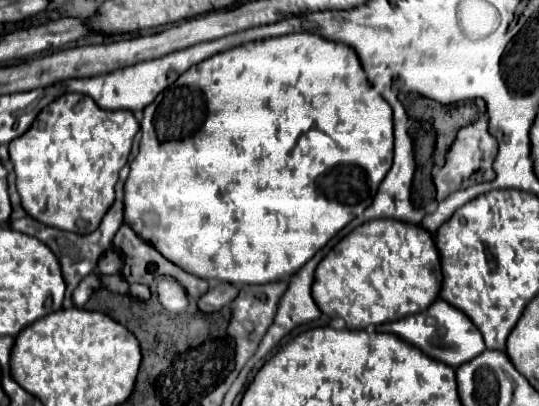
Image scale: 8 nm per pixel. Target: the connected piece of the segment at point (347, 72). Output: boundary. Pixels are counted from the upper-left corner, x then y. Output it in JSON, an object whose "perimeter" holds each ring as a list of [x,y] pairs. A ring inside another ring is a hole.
{"perimeter":[[[313,32],[285,34],[277,38],[249,42],[233,50],[225,50],[217,56],[211,56],[201,64],[195,64],[193,68],[189,68],[189,72],[183,72],[183,76],[177,78],[165,92],[161,92],[153,104],[145,108],[145,116],[141,120],[139,154],[129,164],[131,172],[125,180],[125,222],[149,244],[153,244],[165,258],[169,258],[173,264],[179,264],[183,270],[199,278],[215,278],[231,284],[267,284],[297,272],[307,260],[315,256],[317,250],[321,250],[327,244],[329,238],[333,238],[353,218],[363,214],[363,210],[371,204],[373,196],[377,194],[381,180],[389,172],[391,160],[393,110],[389,102],[373,88],[373,84],[369,84],[355,52],[347,44],[329,42]],[[303,134],[321,134],[323,138],[313,142],[309,152],[295,154]]]}

